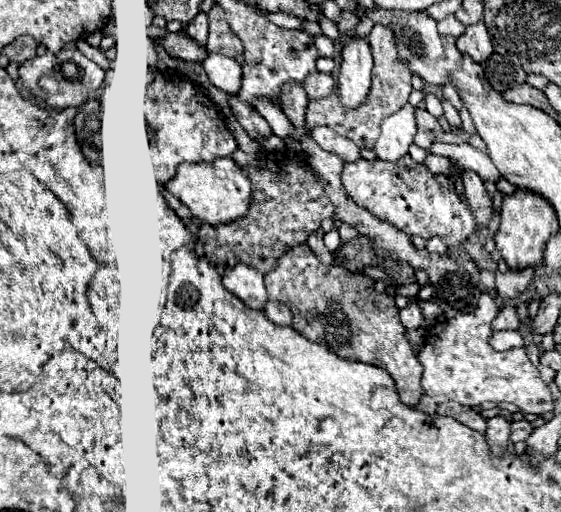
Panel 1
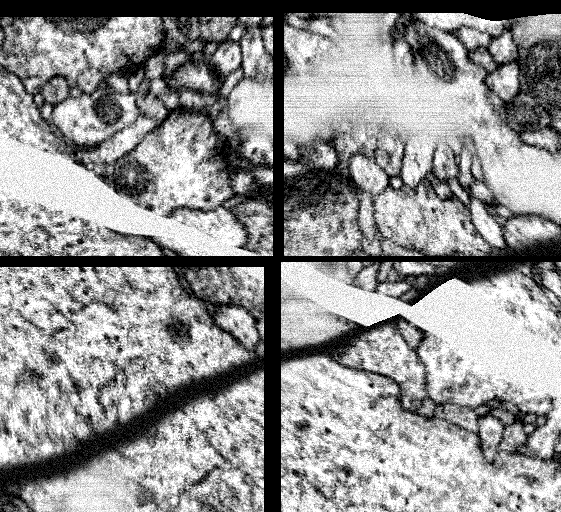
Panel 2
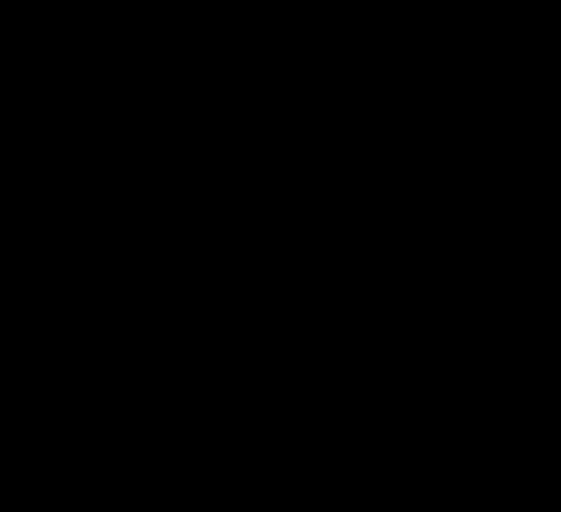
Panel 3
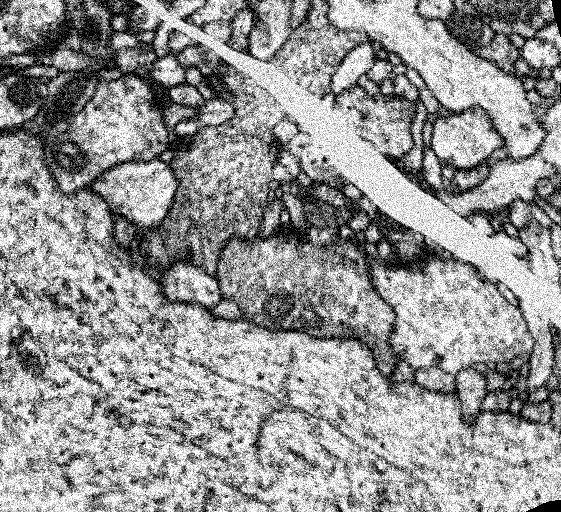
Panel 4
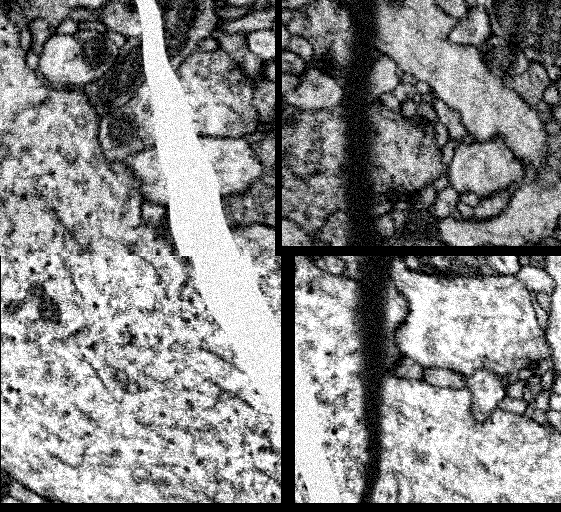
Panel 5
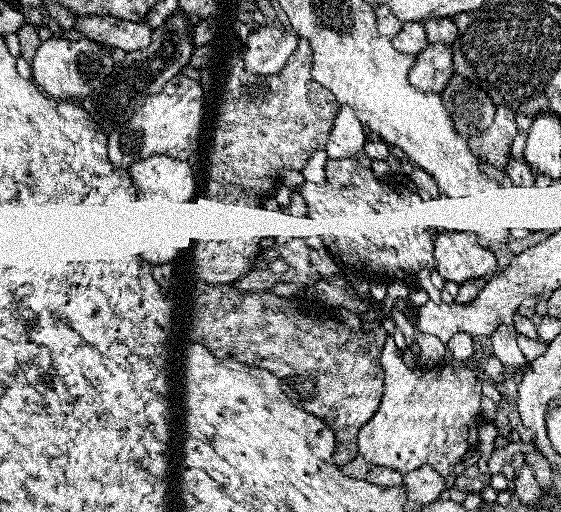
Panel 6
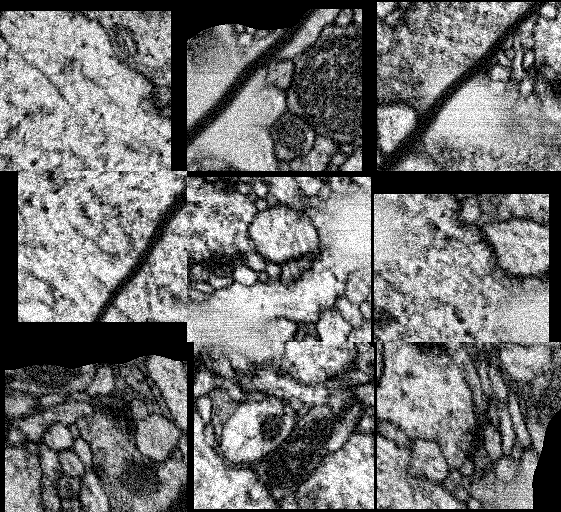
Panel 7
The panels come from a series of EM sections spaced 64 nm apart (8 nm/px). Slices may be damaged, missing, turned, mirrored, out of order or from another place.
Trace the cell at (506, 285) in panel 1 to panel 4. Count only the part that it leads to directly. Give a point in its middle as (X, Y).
(466, 180)

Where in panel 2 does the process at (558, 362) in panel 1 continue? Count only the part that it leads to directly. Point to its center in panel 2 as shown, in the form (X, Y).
(555, 283)

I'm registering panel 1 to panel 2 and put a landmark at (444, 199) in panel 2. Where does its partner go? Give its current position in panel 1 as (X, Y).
(430, 171)

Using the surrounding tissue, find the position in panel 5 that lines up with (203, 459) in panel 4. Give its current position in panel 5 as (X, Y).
(217, 446)

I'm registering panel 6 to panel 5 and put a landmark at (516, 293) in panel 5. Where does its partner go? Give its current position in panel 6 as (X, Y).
(466, 378)

